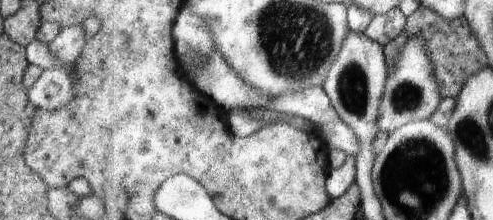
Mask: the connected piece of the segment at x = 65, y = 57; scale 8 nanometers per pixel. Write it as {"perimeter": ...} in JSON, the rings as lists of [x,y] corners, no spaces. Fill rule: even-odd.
{"perimeter":[[[81,24],[63,28],[60,35],[48,45],[49,50],[60,63],[64,64],[64,67],[69,68],[69,65],[73,65],[79,58],[83,47],[87,46],[91,31],[90,26]]]}

